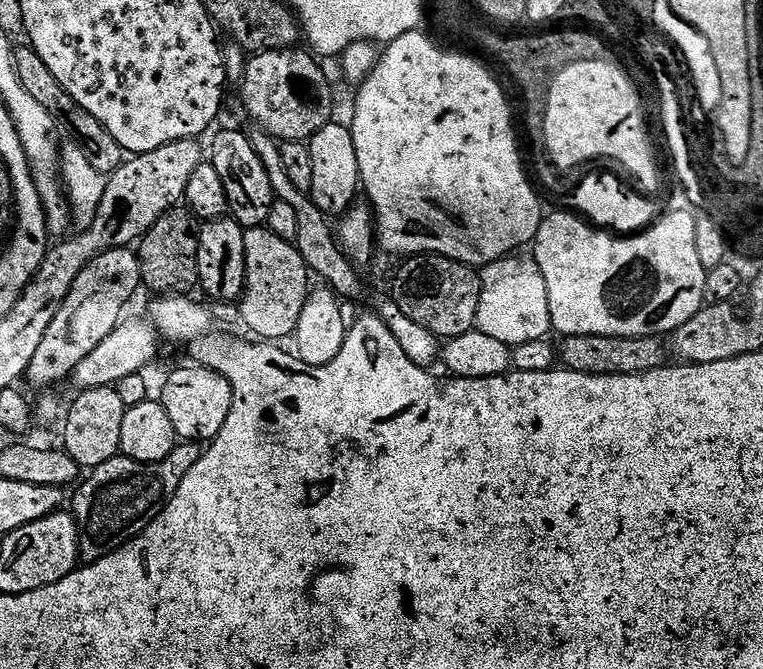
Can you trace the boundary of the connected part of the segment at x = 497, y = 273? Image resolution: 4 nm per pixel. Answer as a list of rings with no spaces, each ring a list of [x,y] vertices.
[[[516,259],[498,260],[483,269],[475,323],[482,334],[490,334],[490,338],[498,338],[509,346],[541,339],[552,322],[546,278],[542,278],[540,267],[535,259]]]

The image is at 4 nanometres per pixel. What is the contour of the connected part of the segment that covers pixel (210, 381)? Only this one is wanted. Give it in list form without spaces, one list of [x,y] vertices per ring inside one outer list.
[[[191,366],[192,368],[184,368],[173,371],[171,384],[165,389],[162,397],[162,403],[166,414],[170,418],[170,422],[174,426],[177,437],[181,441],[184,440],[204,440],[203,442],[211,442],[224,428],[224,423],[229,420],[232,414],[232,384],[229,380],[225,380],[218,372],[209,372],[203,366]]]

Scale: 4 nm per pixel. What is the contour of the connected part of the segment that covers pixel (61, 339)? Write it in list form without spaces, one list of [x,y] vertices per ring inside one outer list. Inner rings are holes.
[[[131,247],[110,249],[89,263],[76,280],[56,320],[46,330],[44,341],[28,366],[26,380],[40,388],[58,383],[67,372],[75,373],[99,343],[115,330],[122,319],[124,303],[135,294],[140,276],[142,280],[140,260],[132,252]]]

